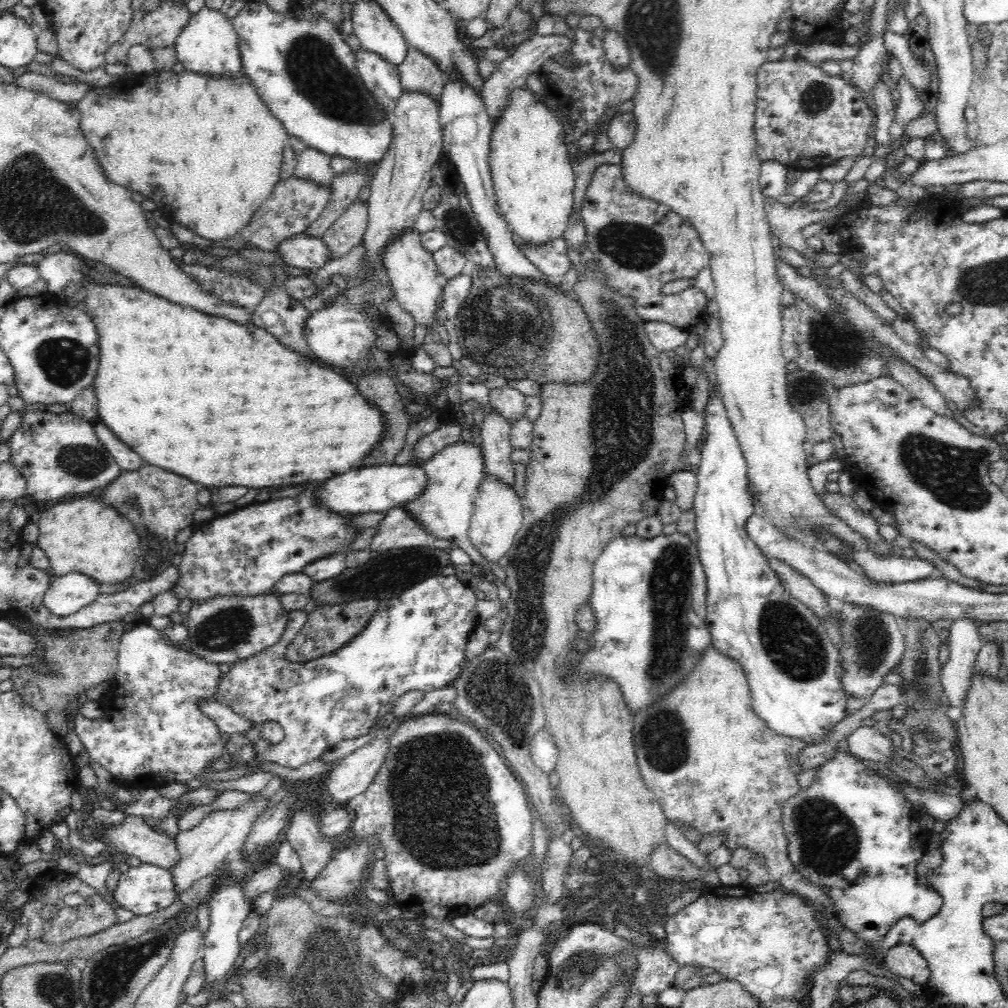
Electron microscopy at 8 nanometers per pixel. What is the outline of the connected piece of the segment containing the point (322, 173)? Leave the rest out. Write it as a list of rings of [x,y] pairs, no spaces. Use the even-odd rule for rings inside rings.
[[[308,147],[297,155],[293,175],[296,178],[314,182],[317,186],[331,188],[335,174],[332,172],[331,156]]]

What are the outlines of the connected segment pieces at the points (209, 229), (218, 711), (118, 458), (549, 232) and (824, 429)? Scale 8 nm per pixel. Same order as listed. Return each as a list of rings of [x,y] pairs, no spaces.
[[[158,70],[158,74],[156,74],[156,80],[154,80],[154,84],[150,84],[150,78],[146,80],[146,76],[140,75],[134,78],[134,84],[130,86],[129,79],[124,79],[122,84],[122,94],[120,96],[112,96],[112,98],[106,97],[102,94],[101,89],[92,89],[88,91],[78,102],[77,109],[81,114],[81,129],[86,137],[87,143],[92,146],[92,150],[95,152],[97,156],[98,162],[101,164],[101,167],[104,169],[106,176],[119,186],[124,188],[128,188],[132,193],[140,193],[146,199],[152,199],[156,204],[156,208],[160,210],[164,217],[166,217],[170,224],[176,223],[178,225],[182,225],[186,227],[186,229],[190,229],[190,231],[194,231],[196,235],[202,238],[203,244],[211,244],[212,242],[217,242],[218,240],[226,240],[228,238],[232,238],[232,236],[236,236],[238,232],[245,228],[245,226],[251,221],[252,216],[261,207],[261,204],[272,194],[275,185],[280,181],[280,166],[282,166],[282,148],[284,148],[284,144],[289,140],[289,134],[286,132],[286,129],[282,127],[282,123],[270,113],[270,109],[264,104],[264,101],[260,99],[258,93],[256,92],[256,88],[254,85],[250,83],[250,79],[246,77],[244,74],[236,75],[235,77],[217,77],[214,75],[202,75],[190,70],[182,70],[182,72],[168,72],[170,74],[170,80],[164,80],[162,76],[166,74],[166,71],[160,72]]]
[[[208,698],[208,700],[200,700],[196,702],[196,705],[200,707],[200,711],[208,718],[216,722],[218,731],[222,736],[229,736],[230,734],[244,734],[248,732],[250,728],[255,726],[251,720],[246,720],[242,715],[234,712],[234,709],[230,709],[223,704],[220,704],[214,698]]]
[[[97,420],[93,426],[97,440],[104,444],[104,447],[122,471],[133,472],[146,464],[134,450],[123,444],[101,421]]]
[[[526,87],[515,88],[494,126],[489,142],[489,169],[497,205],[509,230],[538,247],[563,236],[573,210],[575,188],[564,126],[554,111]]]
[[[800,368],[789,370],[787,380],[789,402],[792,409],[802,416],[807,428],[805,440],[814,444],[832,440],[829,401],[835,386],[820,375]]]

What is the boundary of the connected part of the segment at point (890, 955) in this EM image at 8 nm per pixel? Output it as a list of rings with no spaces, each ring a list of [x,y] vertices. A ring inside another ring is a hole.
[[[900,944],[885,952],[882,960],[884,966],[895,974],[910,978],[924,986],[930,978],[927,960],[914,946]]]

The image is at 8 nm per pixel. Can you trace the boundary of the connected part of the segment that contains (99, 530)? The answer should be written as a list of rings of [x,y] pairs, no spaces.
[[[76,497],[56,502],[40,515],[38,529],[37,546],[49,558],[48,570],[54,577],[78,572],[90,576],[100,585],[116,584],[134,573],[138,560],[143,557],[140,537],[130,520],[98,497]]]

